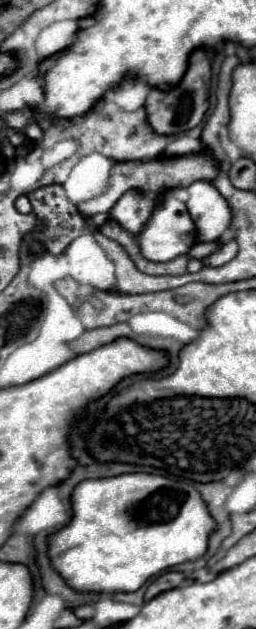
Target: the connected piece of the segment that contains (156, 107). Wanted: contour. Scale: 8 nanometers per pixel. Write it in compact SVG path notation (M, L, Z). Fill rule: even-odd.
M196 50L190 56L190 66L184 80L172 88L172 92L160 92L152 88L146 98L146 122L156 134L172 136L198 126L208 110L208 92L210 92L210 54L204 50Z

